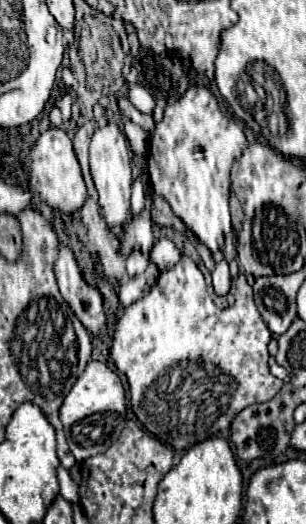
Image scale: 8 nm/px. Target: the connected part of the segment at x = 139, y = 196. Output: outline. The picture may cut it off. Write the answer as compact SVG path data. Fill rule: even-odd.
M136 178L134 184L132 184L132 212L134 214L140 214L142 208L145 207L145 188L142 186L142 182Z

